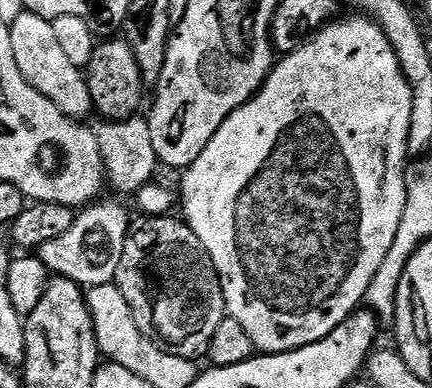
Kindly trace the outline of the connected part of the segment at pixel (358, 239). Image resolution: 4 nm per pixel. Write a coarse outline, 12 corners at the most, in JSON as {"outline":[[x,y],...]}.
{"outline":[[339,17],[181,175],[255,351],[359,309],[412,92]]}

